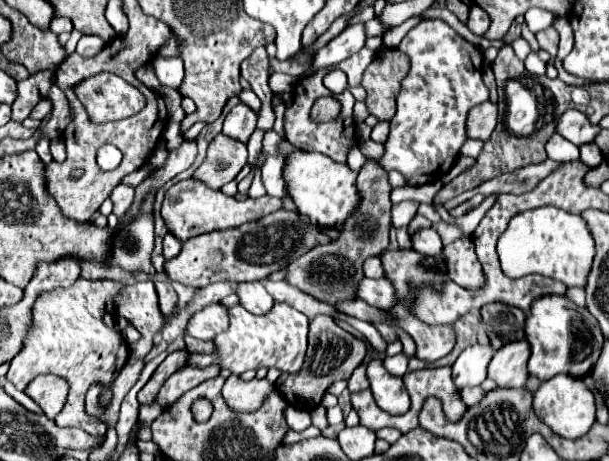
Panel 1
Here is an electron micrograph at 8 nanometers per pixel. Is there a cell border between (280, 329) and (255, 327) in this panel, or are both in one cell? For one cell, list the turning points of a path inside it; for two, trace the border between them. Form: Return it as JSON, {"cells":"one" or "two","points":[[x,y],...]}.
{"cells":"one","points":[[267,333]]}

